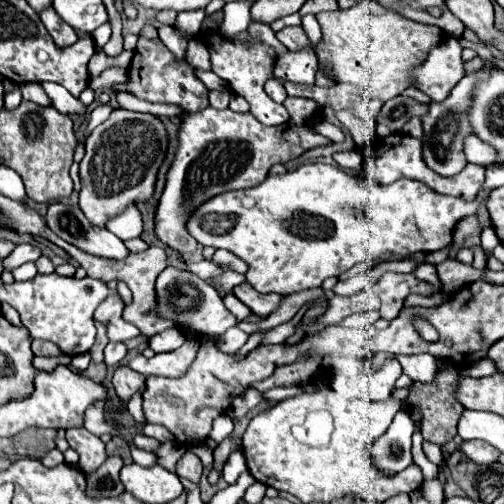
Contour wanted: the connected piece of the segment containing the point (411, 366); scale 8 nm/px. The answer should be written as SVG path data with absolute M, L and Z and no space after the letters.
M415 354L415 356L399 356L397 358L403 366L403 372L407 376L411 376L413 382L429 382L433 378L433 374L437 372L435 366L435 358L427 356L427 354Z

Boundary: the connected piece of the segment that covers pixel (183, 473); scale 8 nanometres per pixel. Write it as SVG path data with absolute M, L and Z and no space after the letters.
M185 452L181 458L179 458L179 462L177 462L177 474L179 474L179 478L185 478L185 480L189 480L189 482L199 482L199 474L201 474L201 460L199 460L199 456L197 454L193 454L193 452Z

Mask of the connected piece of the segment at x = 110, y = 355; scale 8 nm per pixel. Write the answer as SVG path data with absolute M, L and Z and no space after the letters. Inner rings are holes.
M109 342L105 346L105 364L107 366L115 366L121 360L125 360L127 356L127 346L123 342Z

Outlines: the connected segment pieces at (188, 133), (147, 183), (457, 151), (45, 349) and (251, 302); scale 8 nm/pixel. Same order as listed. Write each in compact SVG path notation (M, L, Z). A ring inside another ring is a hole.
M289 96L283 106L289 112L289 120L281 126L265 126L249 112L233 112L229 108L215 110L211 106L185 116L179 128L179 148L167 174L167 186L155 210L155 236L165 246L179 254L195 252L199 244L187 232L187 220L199 204L205 204L211 196L219 196L229 190L253 188L267 178L273 164L285 164L307 150L333 144L329 138L313 130L315 122L323 120L319 102Z
M113 110L111 116L89 134L89 138L85 140L85 158L81 160L83 188L79 192L79 208L91 220L91 224L105 228L105 222L111 220L111 216L117 216L119 212L123 212L127 204L147 202L155 194L157 172L165 160L167 146L169 146L169 134L165 124L157 116L147 112L143 114L133 110Z
M493 54L483 56L485 66L473 74L465 74L463 80L449 92L447 100L441 100L441 104L429 104L429 112L421 118L423 120L423 160L425 164L441 174L441 176L455 176L459 174L465 164L465 152L463 152L463 142L467 136L471 136L471 122L467 120L467 112L471 110L471 88L475 82L485 80L491 74L491 68L497 68L493 64Z
M33 340L33 354L37 354L37 356L61 356L59 346L45 342L45 340Z
M247 282L235 286L235 296L245 306L249 306L251 312L257 314L259 318L271 316L281 306L281 300L283 300L281 294L261 294L261 292L255 292L255 288L251 288L251 284L247 284Z

